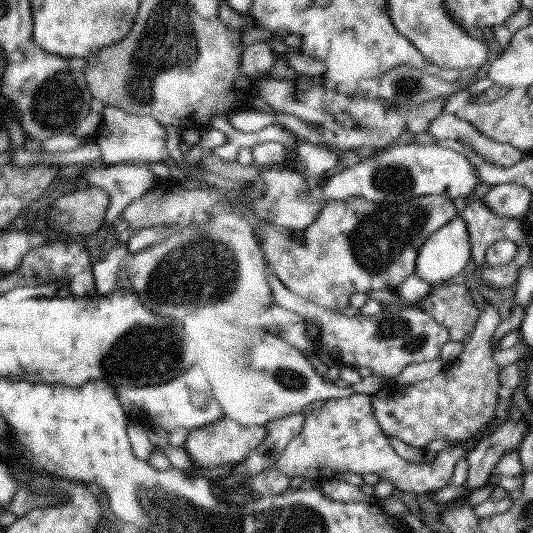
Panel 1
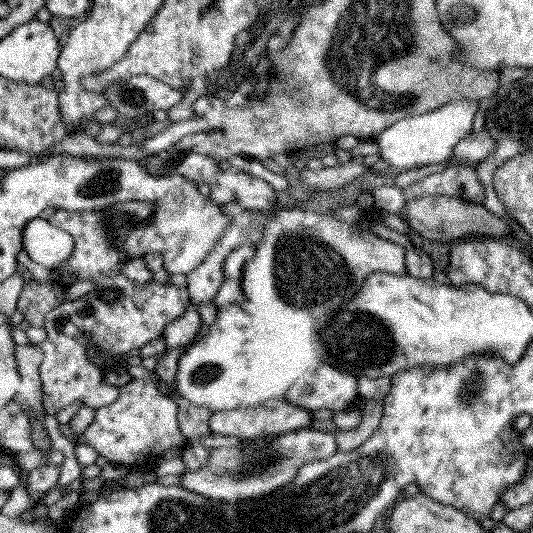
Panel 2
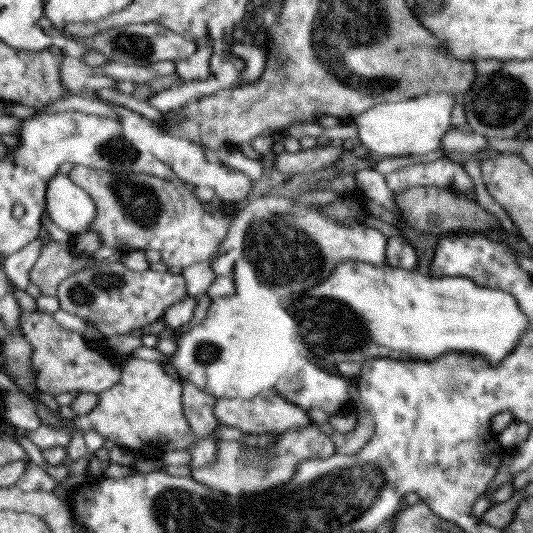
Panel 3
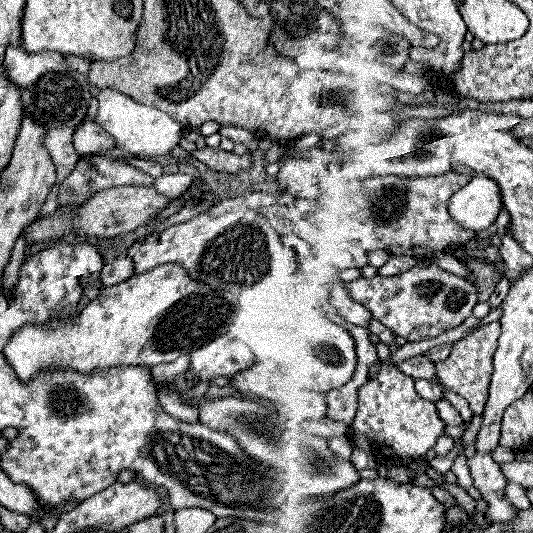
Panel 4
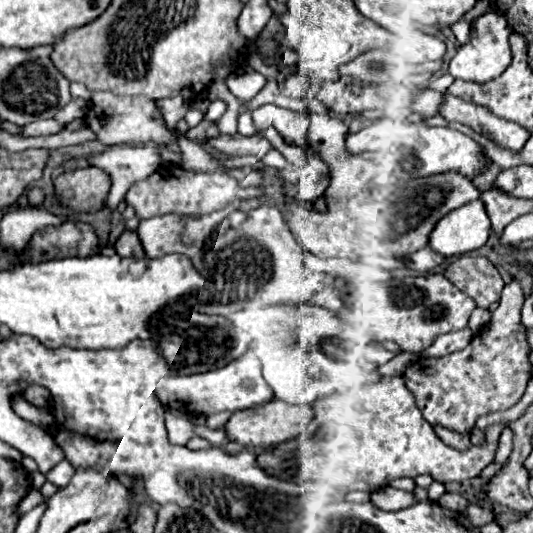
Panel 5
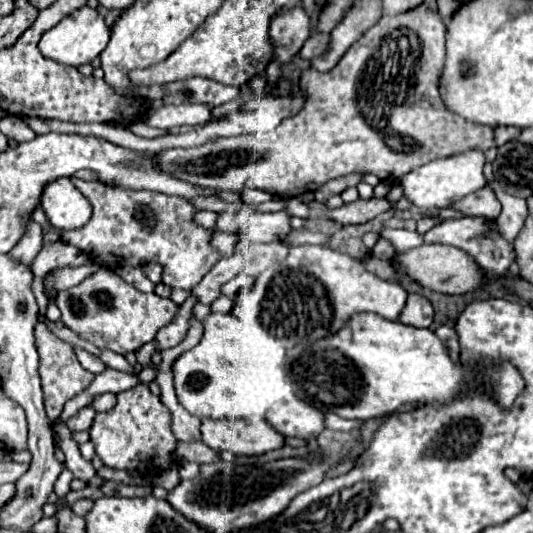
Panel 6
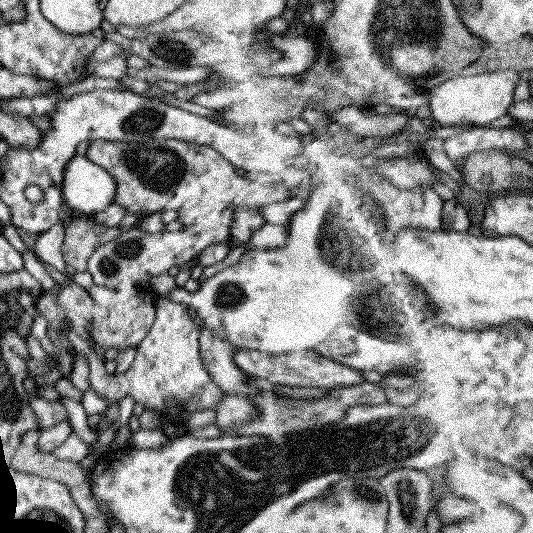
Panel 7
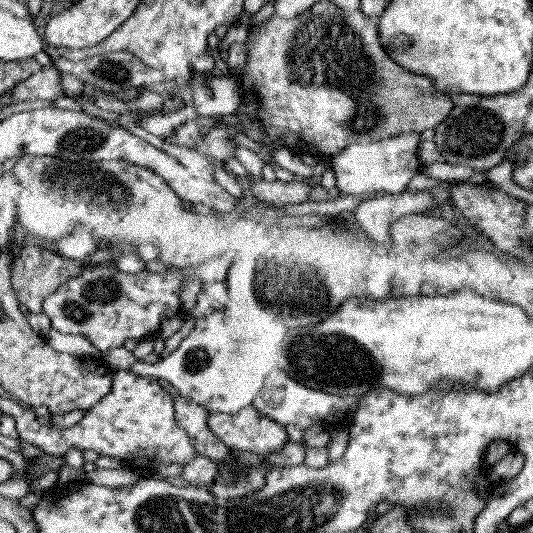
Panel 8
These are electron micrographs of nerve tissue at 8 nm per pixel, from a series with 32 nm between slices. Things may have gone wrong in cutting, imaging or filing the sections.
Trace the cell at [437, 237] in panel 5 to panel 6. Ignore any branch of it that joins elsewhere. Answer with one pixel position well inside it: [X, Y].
[63, 202]

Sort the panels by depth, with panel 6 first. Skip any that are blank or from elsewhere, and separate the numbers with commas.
6, 4, 2, 3, 7, 8, 1, 5

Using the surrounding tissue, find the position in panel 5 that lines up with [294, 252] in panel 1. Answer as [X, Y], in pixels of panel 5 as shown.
[316, 218]

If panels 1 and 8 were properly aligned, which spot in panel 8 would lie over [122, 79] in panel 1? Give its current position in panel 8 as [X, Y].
[397, 108]

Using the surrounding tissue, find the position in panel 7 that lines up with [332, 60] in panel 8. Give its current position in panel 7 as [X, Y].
[415, 17]

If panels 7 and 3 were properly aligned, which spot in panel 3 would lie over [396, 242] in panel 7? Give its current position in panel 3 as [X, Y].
[337, 275]

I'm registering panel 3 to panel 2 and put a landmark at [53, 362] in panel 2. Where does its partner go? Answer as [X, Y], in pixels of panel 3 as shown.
[47, 351]

